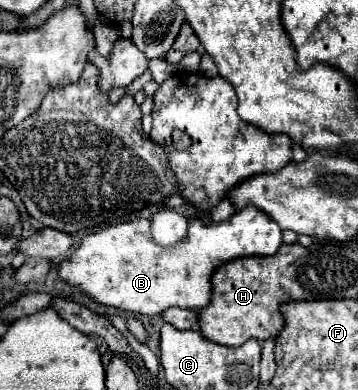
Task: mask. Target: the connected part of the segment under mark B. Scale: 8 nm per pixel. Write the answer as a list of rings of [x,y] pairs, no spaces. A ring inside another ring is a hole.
[[[244,207],[228,221],[204,225],[192,221],[184,243],[160,247],[148,233],[148,219],[132,219],[88,233],[70,257],[58,263],[58,277],[78,287],[92,301],[136,315],[160,315],[168,307],[200,311],[210,301],[210,275],[228,259],[244,255],[274,255],[282,245],[278,223],[256,207]]]

